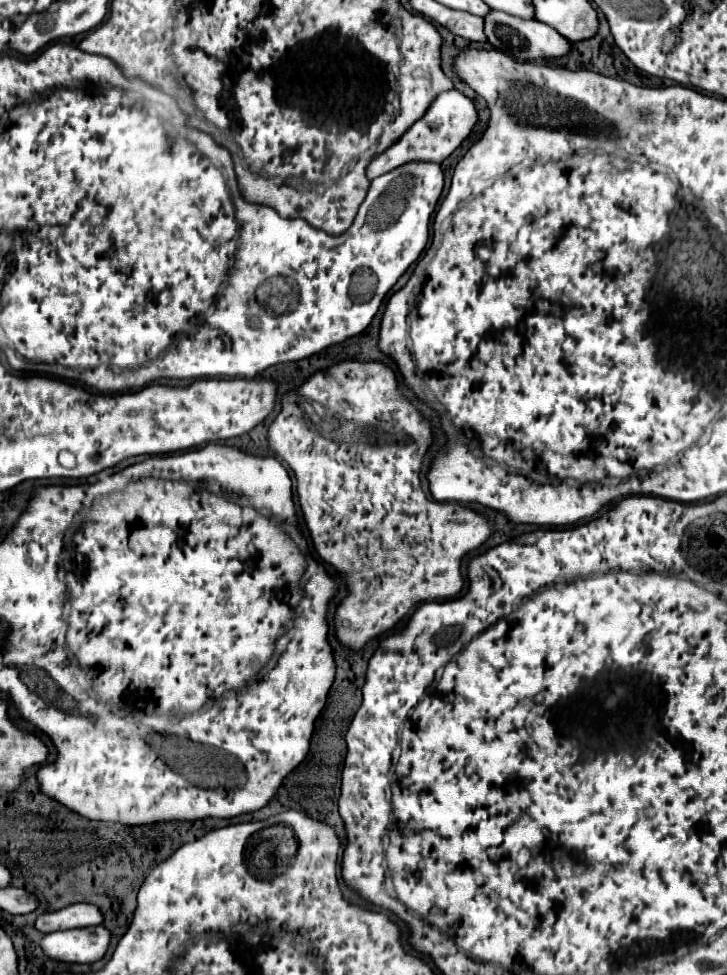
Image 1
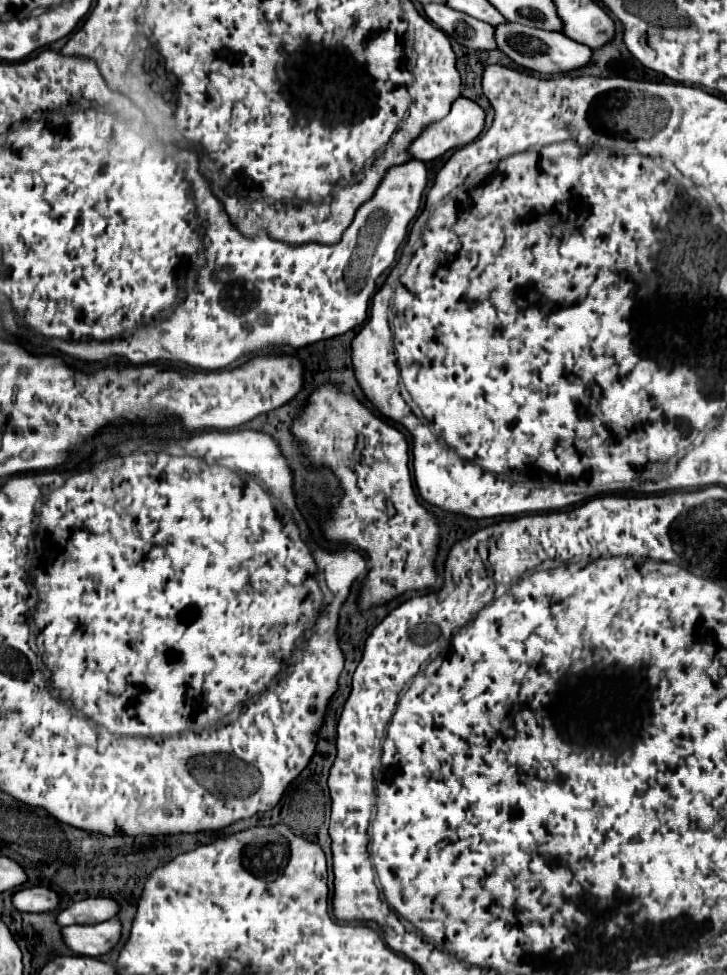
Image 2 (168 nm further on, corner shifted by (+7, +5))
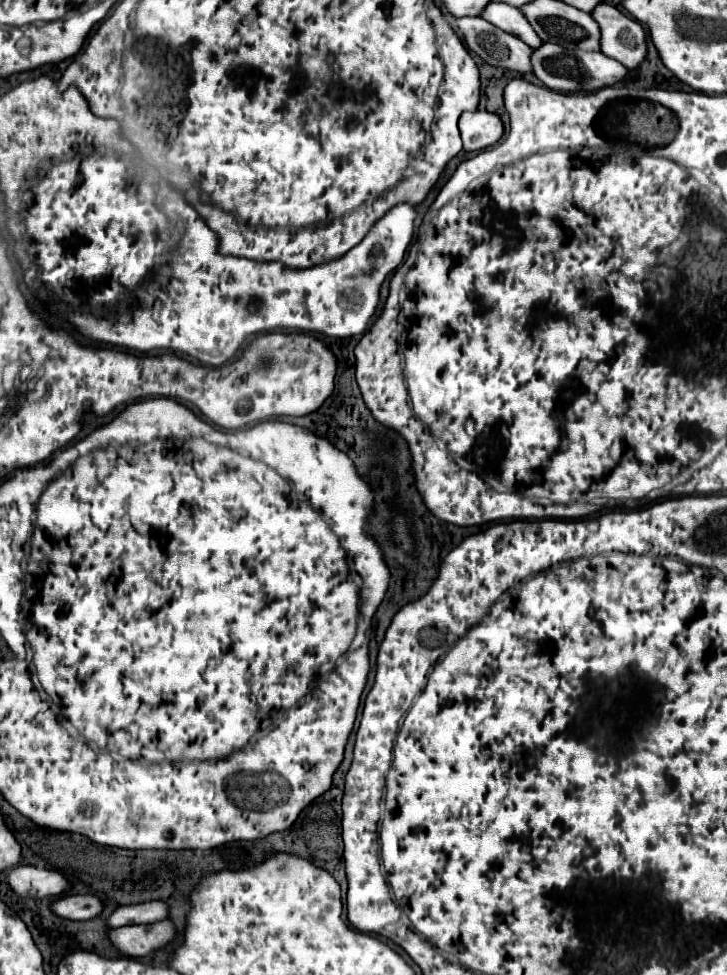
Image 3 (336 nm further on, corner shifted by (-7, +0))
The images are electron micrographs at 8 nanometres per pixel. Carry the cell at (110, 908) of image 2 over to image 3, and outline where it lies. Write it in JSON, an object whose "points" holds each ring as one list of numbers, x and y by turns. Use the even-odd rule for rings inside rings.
{"points":[[149,901,149,903,135,903,135,905,119,905,109,917,109,927,125,927,137,923,155,923,167,917,167,905,163,901]]}

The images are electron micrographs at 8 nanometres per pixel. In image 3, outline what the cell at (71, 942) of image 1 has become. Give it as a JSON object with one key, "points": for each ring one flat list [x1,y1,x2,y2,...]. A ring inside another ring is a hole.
{"points":[[157,921,151,925,127,925,109,931,111,945,125,957,143,957,163,945,175,935,175,927,169,921]]}

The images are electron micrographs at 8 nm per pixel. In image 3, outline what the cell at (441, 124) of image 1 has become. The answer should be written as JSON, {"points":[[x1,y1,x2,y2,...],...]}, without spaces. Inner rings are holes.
{"points":[[467,111,461,115,461,137,465,151,479,151,495,145,503,135,499,115,489,111]]}

